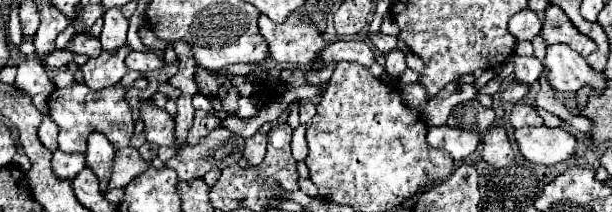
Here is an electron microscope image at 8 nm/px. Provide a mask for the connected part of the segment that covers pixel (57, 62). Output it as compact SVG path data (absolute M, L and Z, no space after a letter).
M55 49L53 53L49 53L47 57L45 57L45 63L47 63L47 67L49 67L49 78L54 84L54 75L51 75L51 69L53 67L63 67L63 65L67 65L67 63L77 63L77 65L85 65L85 61L87 61L87 57L85 55L79 55L79 53L73 53L73 51L67 51L67 49Z

